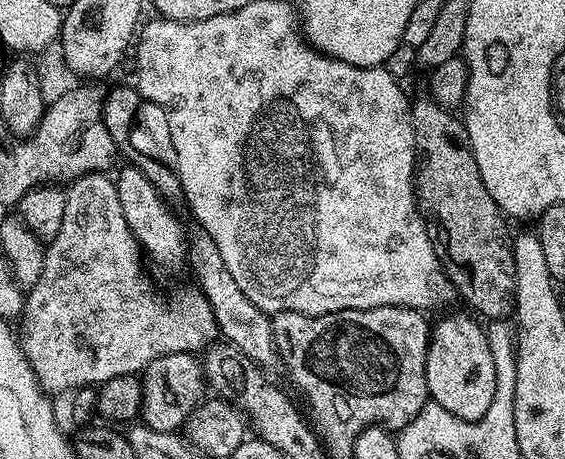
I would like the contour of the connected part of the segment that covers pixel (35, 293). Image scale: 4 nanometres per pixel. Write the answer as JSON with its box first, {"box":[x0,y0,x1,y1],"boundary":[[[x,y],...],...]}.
{"box":[17,172,220,396],"boundary":[[[103,172],[86,174],[74,179],[66,187],[65,216],[61,220],[61,229],[57,231],[55,238],[50,239],[46,243],[43,251],[44,266],[41,268],[37,282],[25,294],[23,313],[21,315],[23,335],[20,333],[17,338],[19,347],[23,350],[23,355],[29,360],[29,364],[35,373],[35,378],[39,381],[40,388],[51,396],[63,394],[66,390],[66,394],[74,392],[83,386],[94,387],[96,384],[113,380],[113,376],[138,375],[155,358],[160,358],[166,354],[195,354],[196,352],[203,352],[220,337],[219,325],[213,316],[213,308],[209,308],[207,298],[201,292],[179,290],[171,299],[162,298],[161,295],[155,294],[154,288],[151,287],[150,282],[147,280],[146,272],[143,271],[145,255],[125,220],[125,212],[121,212],[121,200],[119,199],[119,187],[116,179],[107,177],[111,176]]]}

